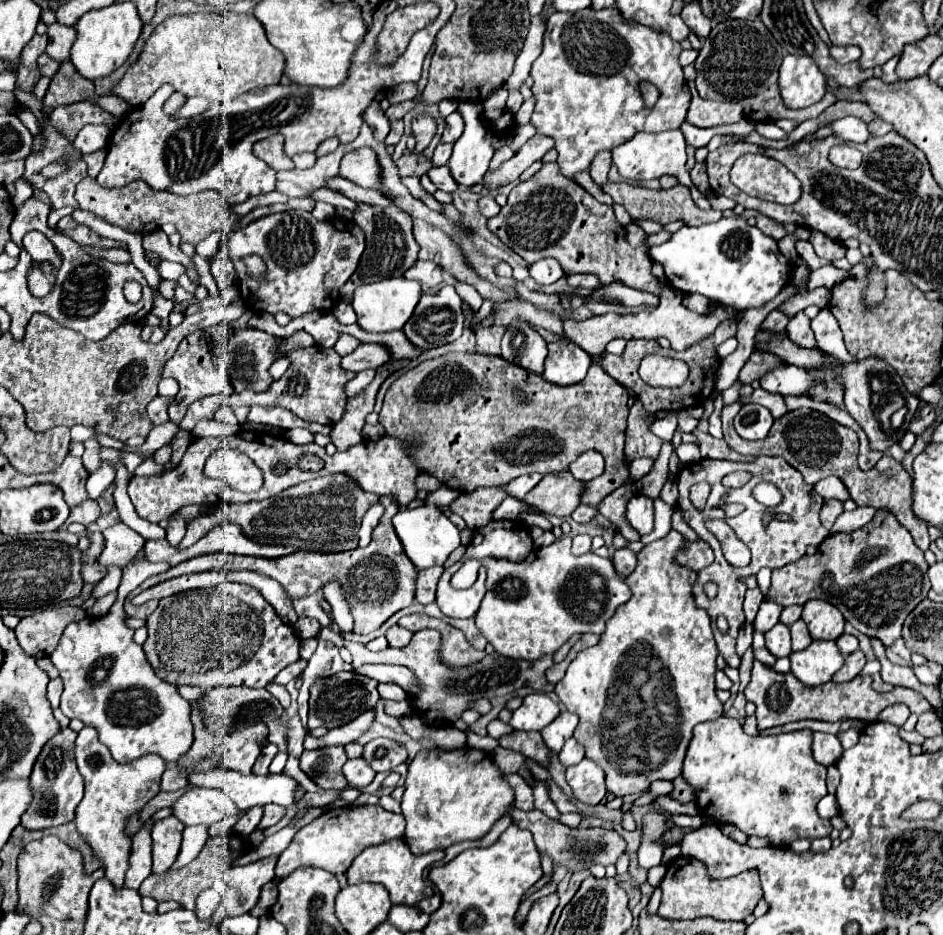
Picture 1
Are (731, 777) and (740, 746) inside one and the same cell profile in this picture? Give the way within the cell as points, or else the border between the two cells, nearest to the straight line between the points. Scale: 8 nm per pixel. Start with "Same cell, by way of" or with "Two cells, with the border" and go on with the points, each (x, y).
Same cell, by way of (735, 761)

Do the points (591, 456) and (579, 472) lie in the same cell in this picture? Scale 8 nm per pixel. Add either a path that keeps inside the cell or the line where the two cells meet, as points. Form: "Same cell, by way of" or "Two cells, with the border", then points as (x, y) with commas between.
Same cell, by way of (588, 465)

